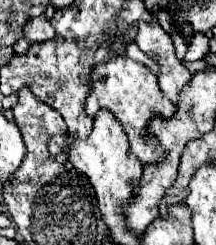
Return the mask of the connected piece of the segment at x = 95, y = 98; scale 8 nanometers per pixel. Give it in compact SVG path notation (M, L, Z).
M118 56L118 60L94 66L92 78L94 84L90 96L86 98L86 114L94 118L100 110L110 110L128 136L130 154L134 154L142 162L142 166L164 162L166 150L160 146L154 134L148 134L148 124L156 116L170 120L174 116L174 106L170 104L170 100L166 100L166 96L162 96L156 76L142 62L134 62L128 56Z

